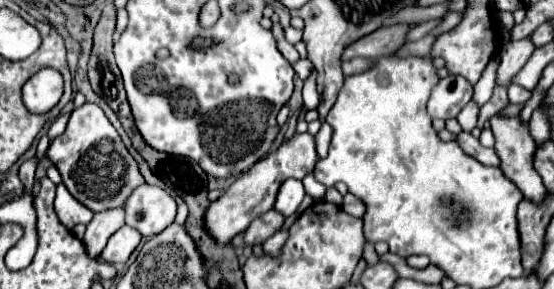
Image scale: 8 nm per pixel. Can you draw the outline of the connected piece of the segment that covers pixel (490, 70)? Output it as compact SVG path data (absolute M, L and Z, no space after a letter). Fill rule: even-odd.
M493 57L491 63L489 63L489 67L483 71L481 79L473 85L473 101L479 107L483 107L491 99L491 91L493 91L493 85L495 85L497 67L499 67L499 57Z

